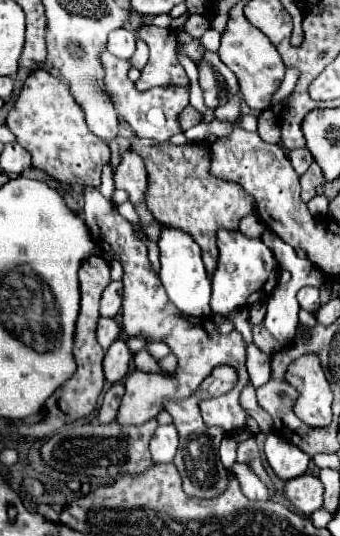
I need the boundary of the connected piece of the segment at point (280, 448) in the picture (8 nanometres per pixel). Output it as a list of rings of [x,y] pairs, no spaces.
[[[277,434],[267,436],[265,456],[267,456],[269,466],[273,468],[273,472],[281,480],[291,480],[291,478],[297,478],[297,476],[305,474],[307,464],[311,460],[309,454],[305,454],[295,444],[291,444],[289,440],[285,440]]]

